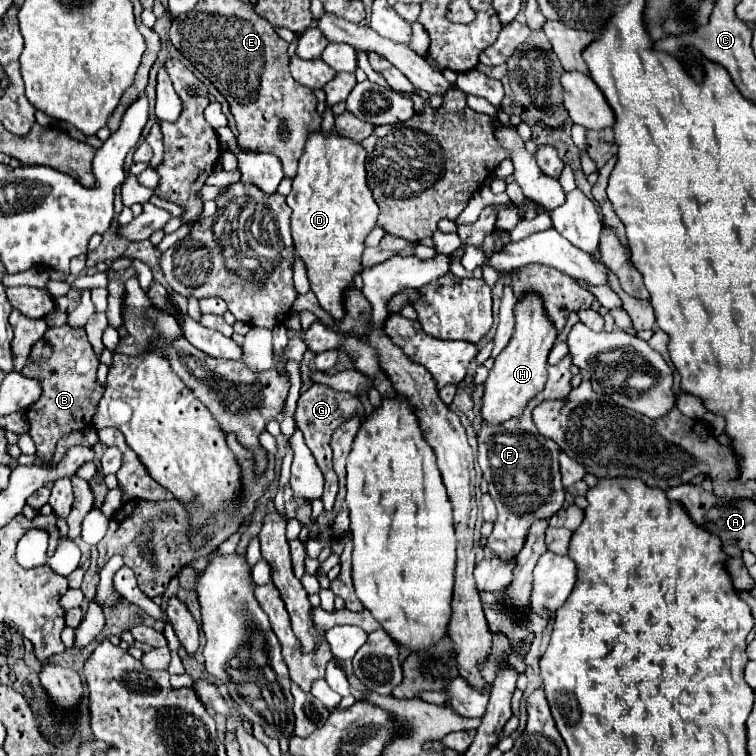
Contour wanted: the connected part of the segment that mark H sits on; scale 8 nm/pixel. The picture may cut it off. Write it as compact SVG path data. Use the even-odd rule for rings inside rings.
M524 293L514 307L514 333L504 351L496 357L494 367L490 369L490 375L486 379L486 389L484 389L484 399L482 399L482 419L486 423L504 423L504 419L510 419L512 415L520 415L524 411L528 399L532 395L540 393L544 389L544 379L548 377L546 373L546 361L548 353L554 347L556 341L556 327L546 315L544 301L536 293Z

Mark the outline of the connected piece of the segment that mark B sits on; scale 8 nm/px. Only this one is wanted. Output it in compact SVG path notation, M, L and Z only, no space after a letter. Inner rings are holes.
M68 325L50 327L44 333L44 339L52 345L52 355L38 363L26 363L22 373L40 379L44 387L44 395L40 397L40 401L34 403L26 413L30 419L30 437L36 443L38 457L42 461L50 461L58 439L62 439L70 431L84 429L92 423L92 417L104 391L96 381L98 359L86 339L84 329L72 329Z

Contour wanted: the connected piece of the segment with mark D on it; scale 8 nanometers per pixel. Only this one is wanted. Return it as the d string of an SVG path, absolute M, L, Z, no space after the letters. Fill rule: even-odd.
M332 131L330 137L324 133L312 133L306 141L304 155L300 157L298 173L292 183L292 191L286 197L288 207L292 209L290 217L290 229L292 229L292 241L294 251L302 259L306 267L306 275L310 281L310 289L320 301L320 307L330 313L336 321L344 319L346 307L344 307L344 293L348 287L354 285L354 277L362 273L362 251L364 241L368 233L374 229L378 221L378 205L366 185L366 169L364 169L364 149L360 143L350 143L350 139L344 139Z

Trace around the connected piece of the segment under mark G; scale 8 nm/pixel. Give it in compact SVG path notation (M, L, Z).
M314 383L308 391L304 391L298 399L298 409L296 409L296 425L298 429L304 433L306 445L310 447L310 451L316 457L318 467L324 473L326 479L326 487L324 487L324 495L322 495L322 503L324 503L324 511L332 511L334 507L334 499L338 493L338 479L336 473L332 469L332 449L330 449L330 435L336 427L340 427L344 421L352 419L352 417L360 417L360 421L366 419L364 413L364 405L360 403L360 399L356 395L344 395L334 391L332 387L326 387L322 383Z

